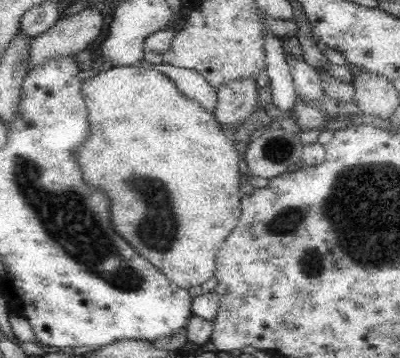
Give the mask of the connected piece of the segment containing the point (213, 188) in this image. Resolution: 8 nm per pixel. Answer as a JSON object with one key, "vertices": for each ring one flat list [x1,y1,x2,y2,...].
{"vertices":[[139,65,113,67,100,71,97,75,81,82,80,96,87,110,89,135,76,147,77,163,80,167,82,182,95,191,100,191,108,201,108,212,112,230,121,236,143,259,173,284,183,290,201,286,215,276,217,252,221,243,231,235,241,215,241,173,239,173,239,153,231,140,225,136,223,128,205,108,189,96,184,96,171,79,160,72,145,69]]}

